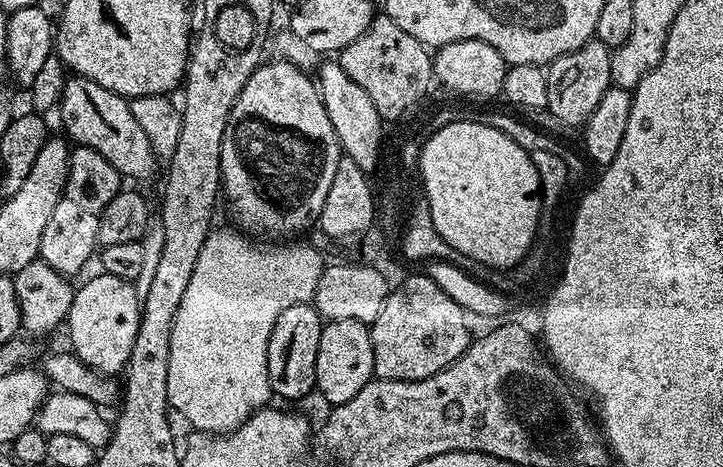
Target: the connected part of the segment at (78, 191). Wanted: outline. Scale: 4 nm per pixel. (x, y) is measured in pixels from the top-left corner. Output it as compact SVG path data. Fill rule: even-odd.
M83 146L71 149L68 158L68 177L62 198L58 198L58 206L54 206L54 214L50 214L50 222L46 222L46 230L42 230L42 242L40 243L39 259L46 261L54 270L58 270L63 276L76 278L76 275L88 264L88 259L93 259L98 248L98 222L102 218L102 210L111 200L122 191L122 177L98 150L90 150Z

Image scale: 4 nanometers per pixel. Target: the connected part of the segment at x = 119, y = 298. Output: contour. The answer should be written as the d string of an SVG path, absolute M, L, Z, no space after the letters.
M101 271L74 291L74 302L68 311L66 329L71 351L86 362L95 372L115 377L123 373L134 346L134 338L140 325L141 297L129 281L114 278L114 274Z

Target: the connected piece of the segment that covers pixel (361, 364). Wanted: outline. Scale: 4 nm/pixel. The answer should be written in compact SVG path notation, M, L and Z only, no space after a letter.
M354 318L327 321L322 330L322 338L318 341L318 396L321 396L328 406L350 402L350 398L354 398L354 394L358 394L358 390L362 390L362 386L366 386L366 382L370 382L375 376L371 327L362 322L354 322Z

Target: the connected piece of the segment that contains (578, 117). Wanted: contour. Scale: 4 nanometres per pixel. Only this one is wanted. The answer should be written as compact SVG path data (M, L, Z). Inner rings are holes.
M593 38L578 46L578 50L547 65L546 111L559 117L560 121L583 126L590 114L594 114L598 102L602 102L602 94L606 94L606 90L613 87L610 74L612 53L613 49L607 48L601 40Z

